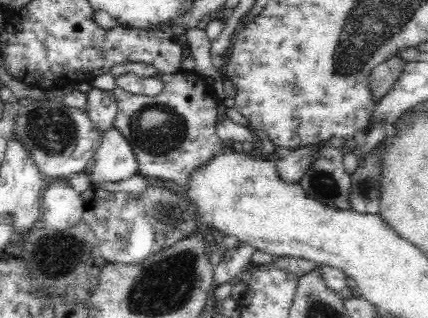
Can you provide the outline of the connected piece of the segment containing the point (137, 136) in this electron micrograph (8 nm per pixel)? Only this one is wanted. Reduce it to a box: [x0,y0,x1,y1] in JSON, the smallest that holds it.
[113,71,230,184]

